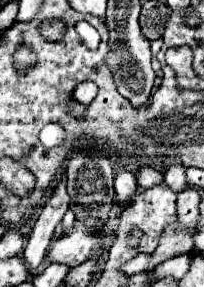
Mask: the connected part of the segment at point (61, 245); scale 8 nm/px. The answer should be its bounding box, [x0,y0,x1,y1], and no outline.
[47,199,125,269]

